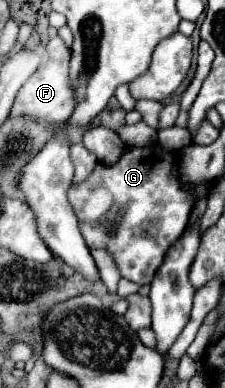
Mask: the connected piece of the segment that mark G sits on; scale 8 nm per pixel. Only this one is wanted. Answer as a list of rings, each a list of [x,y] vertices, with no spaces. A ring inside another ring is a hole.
[[[144,145],[144,147],[126,147],[122,151],[122,157],[114,165],[102,165],[96,163],[94,171],[82,181],[72,183],[68,189],[68,201],[78,217],[82,237],[92,249],[102,249],[110,253],[114,259],[120,275],[128,281],[148,285],[164,261],[166,251],[170,245],[184,233],[188,215],[196,203],[196,199],[204,197],[208,189],[208,183],[198,183],[194,189],[188,187],[184,181],[180,181],[178,173],[178,155],[164,149],[162,145]]]

